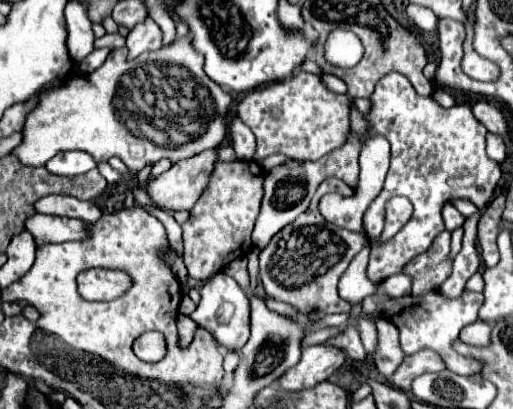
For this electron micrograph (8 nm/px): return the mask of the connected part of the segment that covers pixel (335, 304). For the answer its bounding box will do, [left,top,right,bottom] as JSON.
[260,178,370,314]

